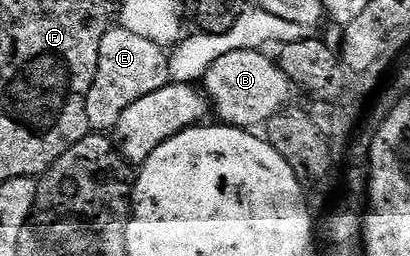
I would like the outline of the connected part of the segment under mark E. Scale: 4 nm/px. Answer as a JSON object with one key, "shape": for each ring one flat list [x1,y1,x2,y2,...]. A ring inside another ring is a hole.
{"shape":[[110,26,101,38,99,65,85,98,90,128,97,133,112,132,119,117,123,117,124,111,131,109,139,97,147,97,147,93,153,93,168,82,169,56,166,48,155,45,155,41,147,41,147,37,138,37,126,27]]}

